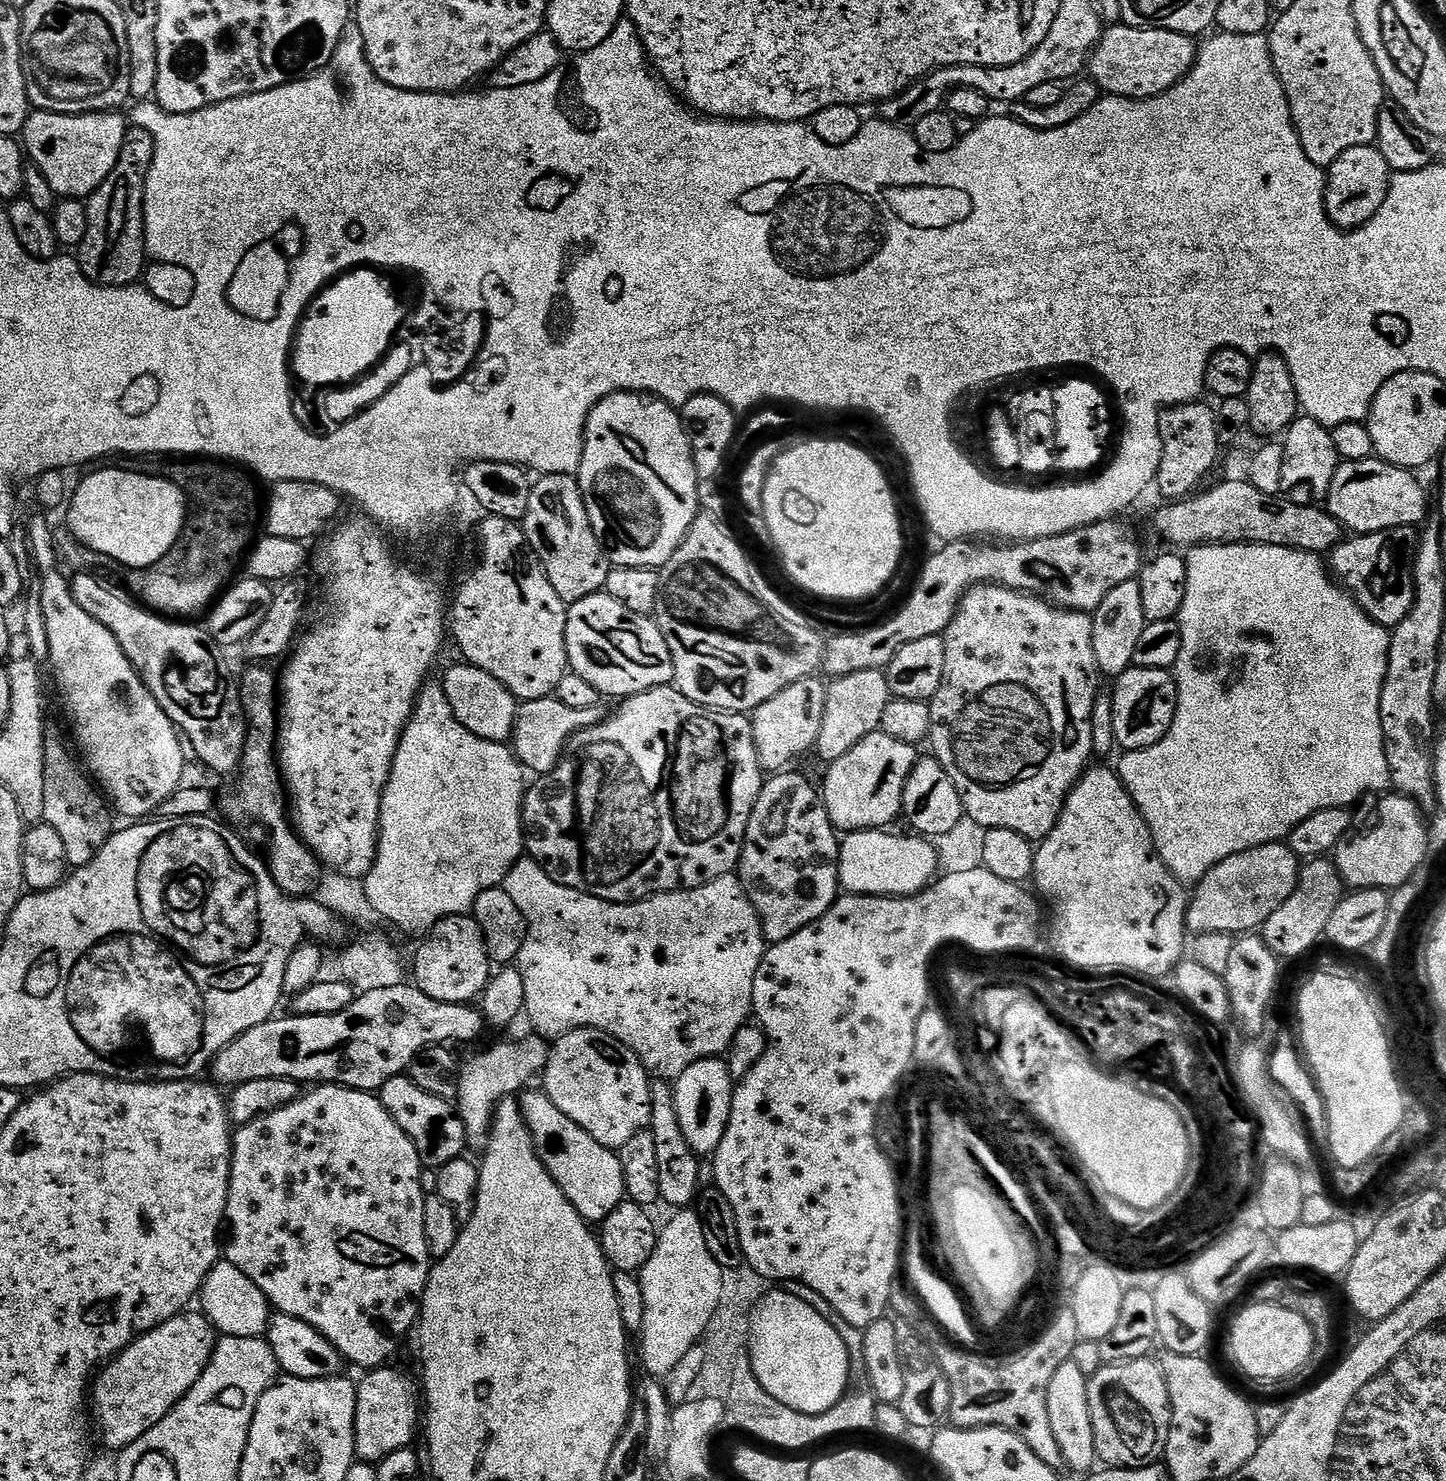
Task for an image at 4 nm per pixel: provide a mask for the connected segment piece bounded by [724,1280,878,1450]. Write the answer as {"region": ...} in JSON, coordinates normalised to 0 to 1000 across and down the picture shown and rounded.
{"region":[[[546,864],[544,867],[544,872],[549,874],[549,876],[557,876],[562,875],[560,882],[564,880],[563,885],[567,883],[566,887],[570,886],[568,890],[580,898],[580,903],[586,909],[586,939],[578,949],[568,955],[555,955],[552,952],[546,952],[546,949],[541,949],[538,944],[530,941],[530,939],[526,937],[524,930],[520,924],[520,920],[517,916],[517,912],[512,912],[510,917],[508,918],[508,933],[506,934],[505,940],[501,945],[501,955],[503,961],[507,962],[512,967],[515,967],[517,970],[521,970],[521,973],[525,974],[528,976],[533,976],[537,979],[545,979],[542,978],[559,978],[561,975],[567,975],[569,972],[573,972],[575,970],[581,970],[583,967],[598,967],[600,964],[602,965],[606,961],[607,945],[604,939],[602,936],[602,930],[599,925],[599,914],[596,912],[596,904],[591,903],[590,897],[568,874],[565,874],[561,871],[560,868],[556,868],[553,870],[555,866]]]}

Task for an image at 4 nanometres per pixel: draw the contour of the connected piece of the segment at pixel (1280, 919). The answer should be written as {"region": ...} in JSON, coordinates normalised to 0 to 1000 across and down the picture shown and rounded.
{"region":[[[911,579],[904,581],[899,587],[899,592],[896,594],[896,600],[878,620],[876,620],[873,631],[876,639],[886,649],[896,648],[902,646],[912,635],[916,634],[920,617],[925,612],[931,602],[931,598],[927,594],[923,583],[918,579]]]}

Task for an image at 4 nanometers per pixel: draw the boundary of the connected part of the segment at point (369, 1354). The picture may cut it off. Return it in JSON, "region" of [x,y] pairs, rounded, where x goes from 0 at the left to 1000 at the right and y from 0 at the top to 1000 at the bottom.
{"region":[[[222,732],[216,734],[216,737],[211,737],[203,744],[201,744],[198,747],[195,747],[192,749],[185,751],[183,754],[180,754],[176,758],[172,759],[167,759],[163,762],[160,768],[160,795],[158,799],[158,817],[157,823],[160,824],[160,838],[156,840],[156,851],[157,853],[165,855],[165,858],[167,858],[167,860],[170,860],[170,863],[173,863],[173,866],[176,866],[176,868],[178,868],[178,871],[181,871],[181,874],[185,876],[186,881],[192,887],[197,889],[203,889],[209,893],[214,894],[217,898],[220,898],[223,901],[235,912],[236,916],[239,919],[241,918],[243,921],[247,921],[249,925],[257,925],[269,920],[268,918],[277,910],[277,907],[279,905],[279,901],[282,899],[288,896],[290,891],[290,877],[293,875],[295,871],[295,866],[296,862],[299,859],[299,850],[297,847],[297,841],[295,839],[295,817],[293,816],[293,808],[295,803],[293,803],[293,797],[290,795],[292,792],[292,784],[289,777],[286,774],[286,771],[279,765],[278,760],[275,760],[275,758],[272,758],[272,755],[270,755],[270,749],[267,749],[267,747],[264,747],[262,739],[259,737],[251,737],[250,736],[245,736],[244,735],[238,735],[236,732]]]}

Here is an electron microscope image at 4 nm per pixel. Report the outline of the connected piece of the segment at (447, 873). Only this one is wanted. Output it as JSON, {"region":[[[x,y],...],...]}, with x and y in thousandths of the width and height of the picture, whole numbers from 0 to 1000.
{"region":[[[294,461],[288,469],[288,477],[285,479],[285,484],[282,485],[274,510],[271,513],[271,522],[268,530],[266,531],[266,538],[263,545],[263,568],[260,570],[260,581],[257,583],[257,586],[250,594],[254,612],[257,612],[264,621],[269,621],[272,626],[277,627],[279,629],[290,629],[290,631],[295,630],[296,627],[301,625],[306,620],[326,616],[332,604],[340,600],[346,599],[354,585],[364,575],[361,556],[364,521],[358,513],[356,507],[351,502],[342,502],[336,498],[331,498],[331,496],[322,493],[322,490],[317,488],[314,482],[314,477],[311,477],[311,471],[308,471],[306,461],[299,461]]]}

